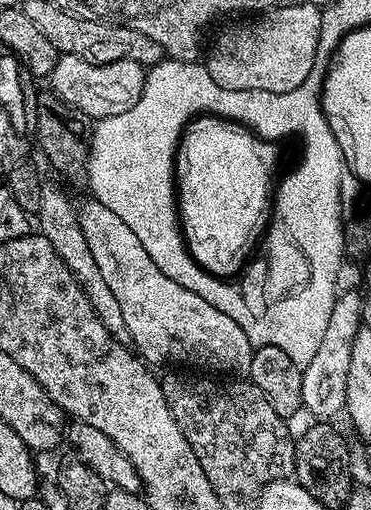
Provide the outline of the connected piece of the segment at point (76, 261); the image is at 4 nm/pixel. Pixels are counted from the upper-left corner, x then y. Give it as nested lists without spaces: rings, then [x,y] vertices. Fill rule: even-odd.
[[[50,181],[43,182],[40,189],[40,209],[36,212],[36,227],[50,242],[52,249],[56,249],[60,261],[68,265],[74,280],[78,282],[80,289],[84,289],[84,297],[88,297],[88,305],[92,305],[96,317],[100,317],[104,329],[108,329],[108,333],[112,333],[116,339],[129,340],[130,334],[124,325],[124,313],[120,313],[120,304],[116,302],[116,296],[113,295],[112,289],[108,289],[96,260],[88,250],[88,241],[84,241],[84,229],[80,229],[75,204],[70,204],[65,193]]]

